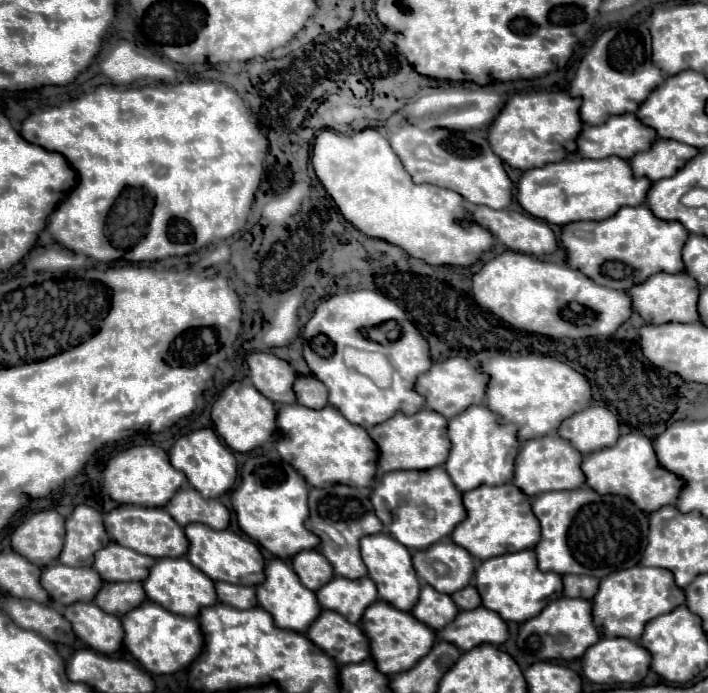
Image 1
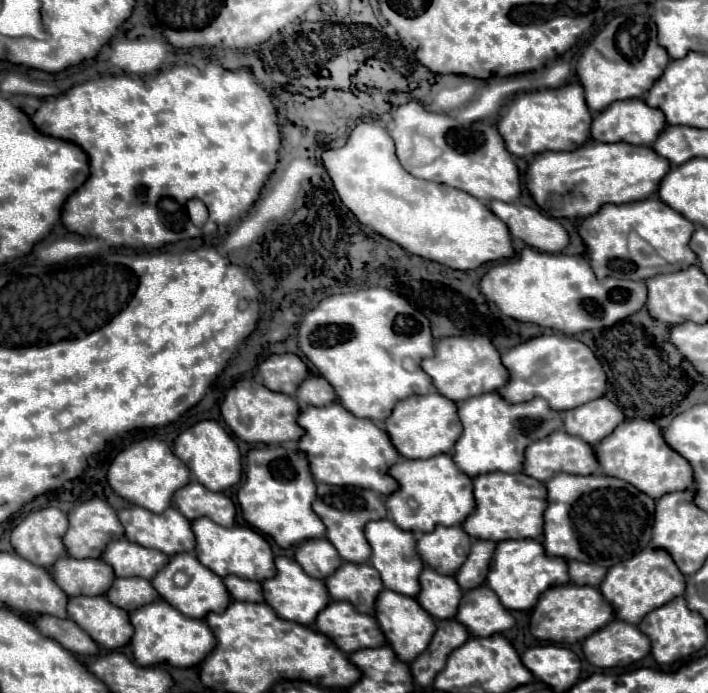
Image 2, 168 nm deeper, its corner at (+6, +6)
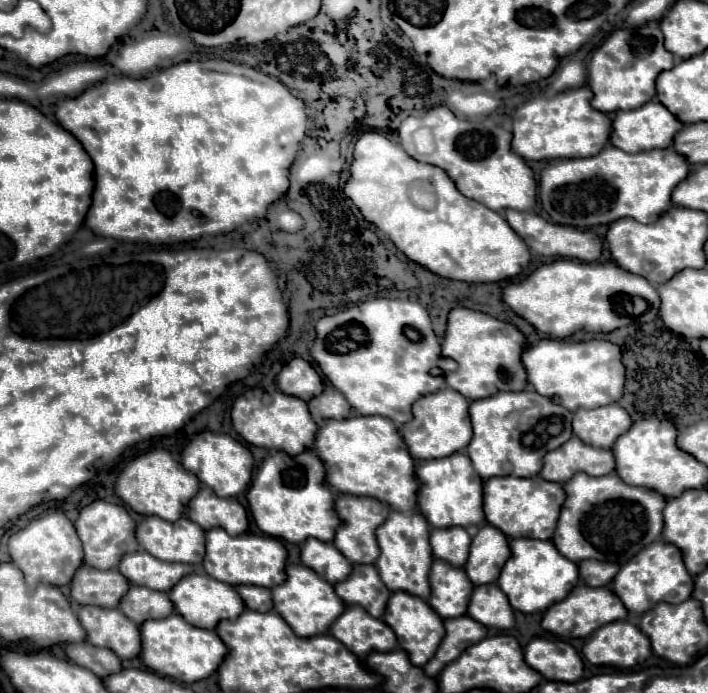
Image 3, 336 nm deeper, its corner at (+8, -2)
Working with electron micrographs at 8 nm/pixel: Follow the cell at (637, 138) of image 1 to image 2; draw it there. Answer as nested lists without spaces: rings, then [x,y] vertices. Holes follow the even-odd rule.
[[[622,100],[618,104],[610,104],[610,108],[594,116],[590,138],[606,144],[626,142],[632,146],[650,146],[656,140],[658,132],[664,130],[664,126],[666,126],[666,120],[662,120],[662,112],[658,112],[656,108],[650,108],[644,100]]]

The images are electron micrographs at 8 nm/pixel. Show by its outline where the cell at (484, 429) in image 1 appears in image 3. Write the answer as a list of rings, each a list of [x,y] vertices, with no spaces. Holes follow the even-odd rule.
[[[498,392],[470,404],[474,438],[466,448],[476,472],[488,480],[492,476],[538,476],[542,458],[548,450],[560,448],[572,438],[572,412],[558,398],[546,398],[538,392]]]

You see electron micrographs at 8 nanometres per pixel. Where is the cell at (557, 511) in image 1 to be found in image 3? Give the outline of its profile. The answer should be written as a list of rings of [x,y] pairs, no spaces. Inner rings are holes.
[[[578,472],[564,484],[564,490],[566,502],[552,540],[560,554],[574,562],[592,558],[626,564],[632,556],[636,556],[636,552],[662,536],[662,510],[666,506],[666,498],[656,490],[630,486],[622,482],[616,472],[606,476]]]

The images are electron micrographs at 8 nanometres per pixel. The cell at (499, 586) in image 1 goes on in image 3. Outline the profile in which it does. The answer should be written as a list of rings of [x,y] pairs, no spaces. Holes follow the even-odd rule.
[[[520,538],[510,542],[512,556],[504,564],[502,574],[498,578],[498,586],[508,596],[512,608],[520,612],[540,612],[552,606],[554,602],[564,600],[568,592],[576,586],[578,564],[564,558],[552,540],[536,540],[536,538]]]

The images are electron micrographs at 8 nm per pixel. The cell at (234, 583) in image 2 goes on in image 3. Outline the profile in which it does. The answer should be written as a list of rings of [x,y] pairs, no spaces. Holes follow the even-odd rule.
[[[236,586],[236,590],[242,596],[242,600],[244,600],[248,610],[270,612],[274,608],[272,592],[268,588],[260,588],[260,586]]]

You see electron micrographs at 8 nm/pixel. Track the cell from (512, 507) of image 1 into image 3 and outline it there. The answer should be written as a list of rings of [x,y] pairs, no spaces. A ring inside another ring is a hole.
[[[496,476],[484,482],[484,512],[486,520],[500,528],[508,538],[538,538],[550,540],[560,508],[566,500],[564,486],[558,482],[548,482],[542,476],[518,478],[518,476]]]

